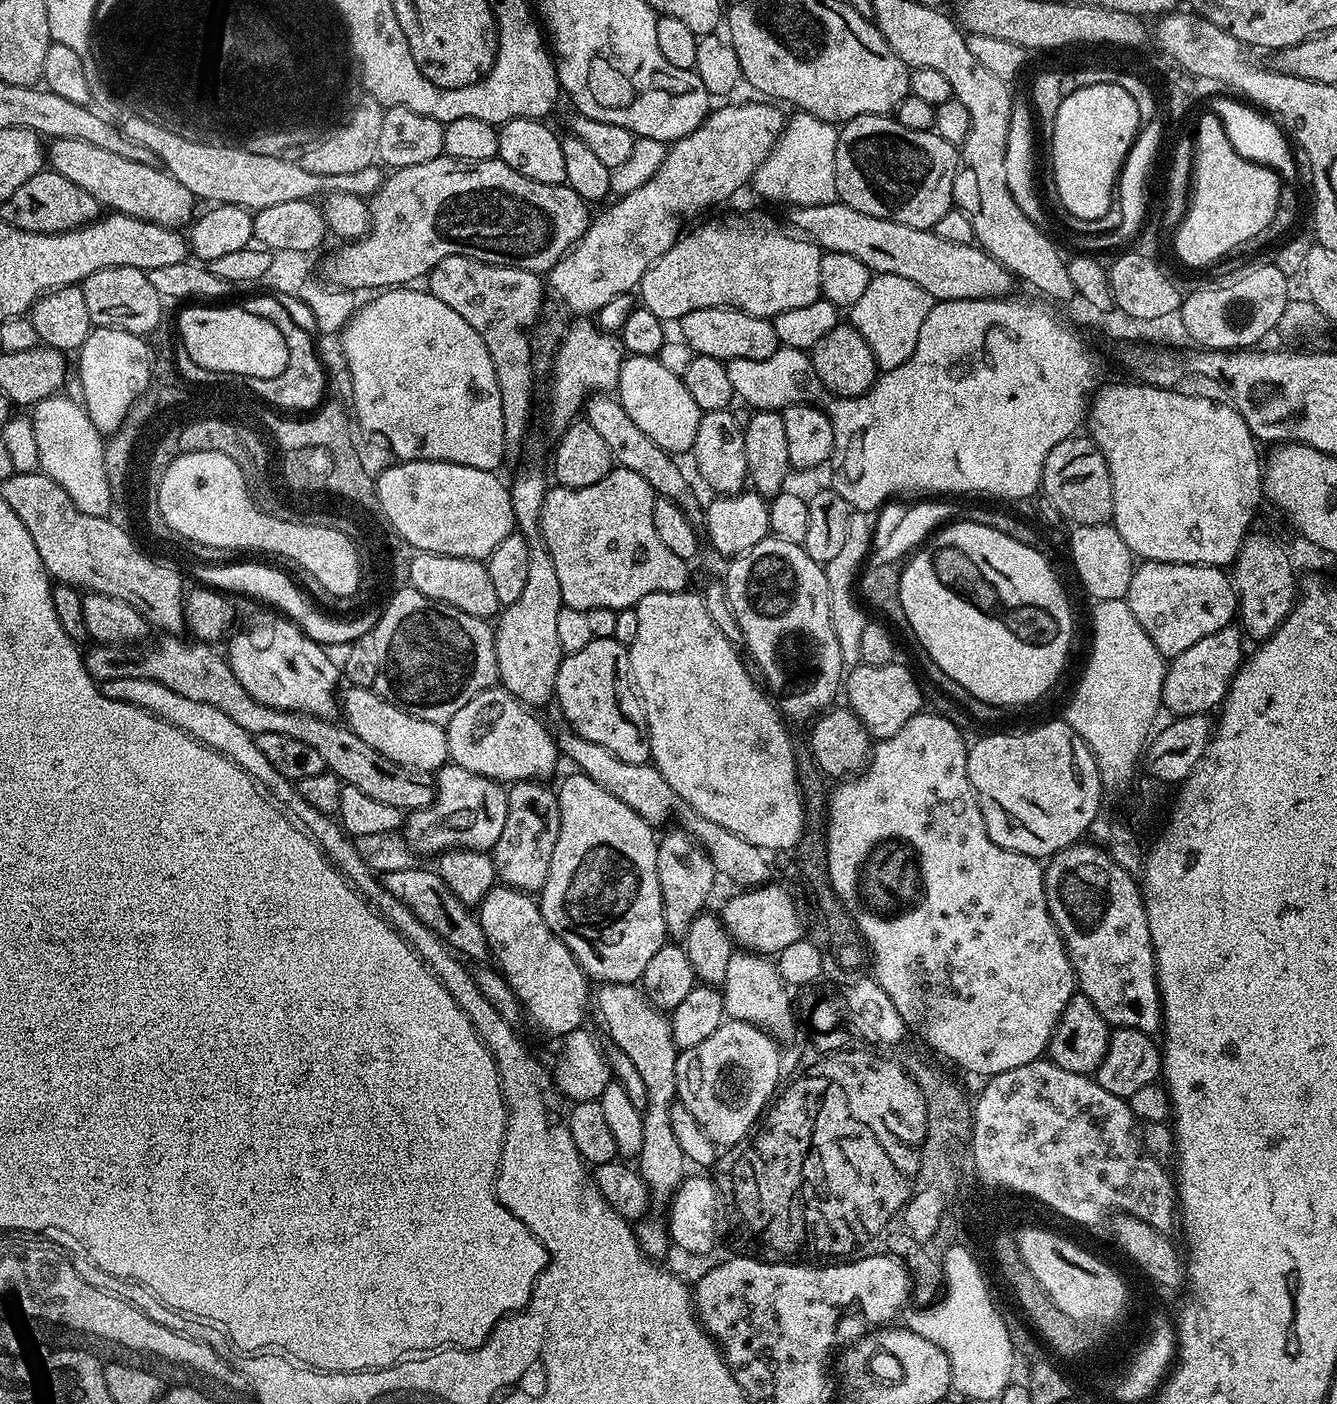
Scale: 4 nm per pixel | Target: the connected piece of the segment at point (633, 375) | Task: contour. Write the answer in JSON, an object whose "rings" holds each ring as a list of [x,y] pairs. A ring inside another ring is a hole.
{"rings":[[[629,355],[620,371],[615,391],[626,414],[630,414],[630,419],[641,428],[646,438],[650,438],[669,454],[691,453],[702,413],[690,390],[686,390],[683,379],[677,373],[675,376],[662,361],[654,356]]]}

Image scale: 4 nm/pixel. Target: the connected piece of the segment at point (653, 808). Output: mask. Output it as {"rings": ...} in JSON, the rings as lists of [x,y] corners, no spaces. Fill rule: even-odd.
{"rings":[[[571,730],[560,733],[557,731],[554,739],[559,755],[563,759],[565,756],[576,767],[573,769],[579,770],[594,782],[598,782],[598,786],[602,786],[602,790],[610,790],[610,794],[614,794],[614,798],[626,802],[626,806],[630,806],[630,810],[634,810],[634,814],[638,814],[646,823],[659,826],[659,824],[667,822],[672,807],[678,804],[678,797],[674,794],[670,782],[666,782],[666,778],[662,778],[662,774],[656,769],[655,764],[622,762],[622,758],[614,758],[614,754],[610,754],[610,750],[606,750],[606,746],[598,746],[598,742],[590,742]]]}

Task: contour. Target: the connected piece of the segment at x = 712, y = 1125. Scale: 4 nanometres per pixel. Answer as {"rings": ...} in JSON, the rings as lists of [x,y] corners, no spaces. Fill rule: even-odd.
{"rings":[[[725,1019],[723,1024],[718,1026],[718,1030],[714,1030],[714,1034],[710,1034],[706,1038],[702,1038],[702,1042],[698,1042],[698,1046],[690,1046],[683,1049],[676,1057],[676,1094],[679,1103],[686,1106],[686,1110],[690,1110],[690,1114],[694,1114],[694,1118],[698,1118],[698,1126],[702,1126],[702,1130],[706,1132],[708,1137],[717,1144],[717,1146],[735,1146],[740,1139],[747,1135],[751,1128],[755,1126],[757,1120],[761,1116],[757,1109],[763,1104],[764,1097],[772,1088],[772,1081],[776,1076],[776,1049],[772,1047],[773,1033],[764,1031],[763,1027],[758,1024],[748,1024],[746,1021],[736,1021]]]}

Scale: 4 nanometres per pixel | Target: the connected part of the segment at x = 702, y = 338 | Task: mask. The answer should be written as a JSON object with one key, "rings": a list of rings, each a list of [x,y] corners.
{"rings":[[[707,308],[706,310],[690,310],[678,321],[678,328],[684,340],[697,356],[709,356],[722,361],[734,358],[770,358],[782,347],[778,334],[774,334],[771,319],[763,316],[751,316],[739,312],[736,308]]]}

